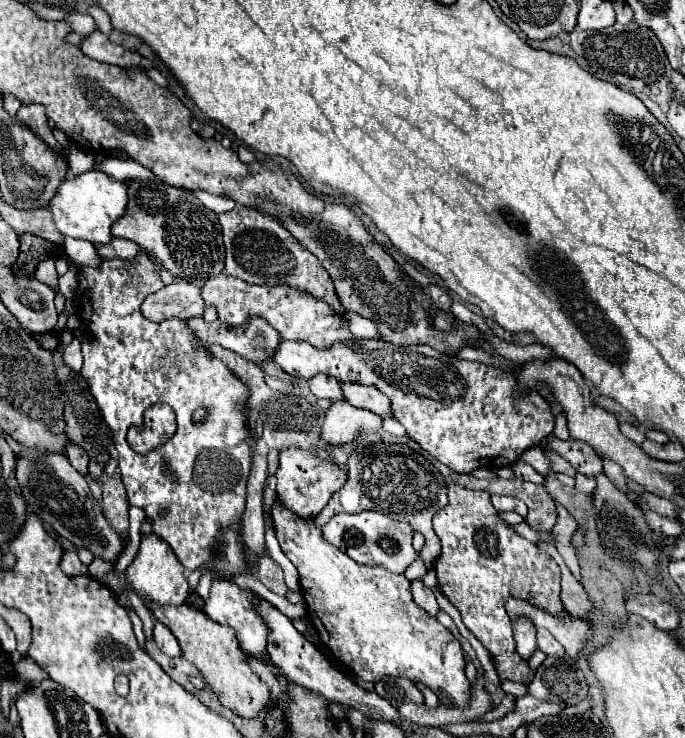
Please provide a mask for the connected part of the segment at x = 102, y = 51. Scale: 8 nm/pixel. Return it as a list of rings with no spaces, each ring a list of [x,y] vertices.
[[[99,31],[87,35],[87,37],[81,41],[79,49],[81,49],[87,57],[91,57],[91,59],[95,59],[95,61],[101,61],[101,63],[119,65],[119,67],[129,67],[129,65],[151,67],[149,61],[141,59],[141,57],[139,57],[137,53],[133,53],[133,51],[125,51],[123,47],[113,45],[113,43],[109,41],[109,37],[105,37],[105,35],[99,33]]]

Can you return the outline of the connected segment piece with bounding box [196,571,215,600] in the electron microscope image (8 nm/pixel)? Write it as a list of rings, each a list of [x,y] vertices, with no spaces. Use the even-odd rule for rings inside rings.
[[[206,571],[202,574],[201,579],[199,581],[199,585],[197,587],[197,594],[203,599],[207,599],[209,597],[209,591],[211,587],[211,581],[215,577],[215,573],[212,571]]]

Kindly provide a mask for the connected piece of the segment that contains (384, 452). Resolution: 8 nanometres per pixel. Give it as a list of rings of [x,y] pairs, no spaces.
[[[373,445],[357,449],[349,459],[347,483],[331,497],[329,505],[315,517],[317,525],[325,525],[337,513],[359,513],[359,511],[379,511],[393,519],[405,519],[415,533],[425,537],[425,547],[421,557],[427,567],[439,555],[439,539],[433,531],[433,515],[447,505],[447,487],[441,473],[417,451],[405,445]]]

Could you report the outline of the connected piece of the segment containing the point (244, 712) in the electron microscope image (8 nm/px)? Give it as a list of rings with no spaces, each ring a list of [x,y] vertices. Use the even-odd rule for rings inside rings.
[[[155,603],[155,607],[149,607],[149,611],[155,621],[159,621],[171,629],[171,633],[177,637],[177,641],[181,645],[183,657],[187,661],[191,661],[205,675],[211,689],[219,695],[221,705],[231,709],[235,715],[241,715],[247,719],[255,717],[267,705],[269,689],[265,683],[261,683],[261,679],[245,663],[247,655],[241,653],[235,631],[231,631],[231,627],[211,621],[203,611],[199,611],[187,603],[181,607]]]

